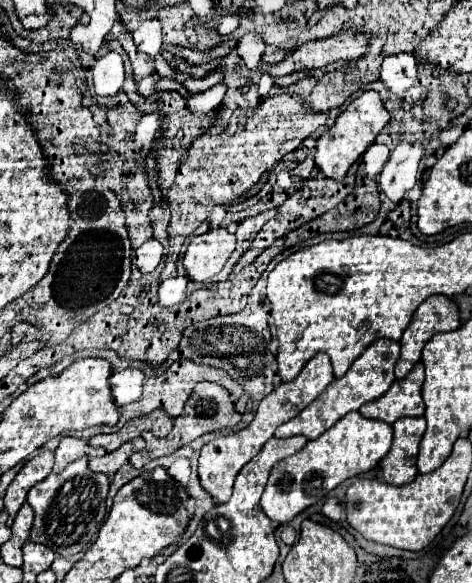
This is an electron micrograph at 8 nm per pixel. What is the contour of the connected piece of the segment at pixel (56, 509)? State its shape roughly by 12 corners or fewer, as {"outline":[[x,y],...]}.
{"outline":[[80,457],[28,491],[32,543],[86,551],[110,481]]}

